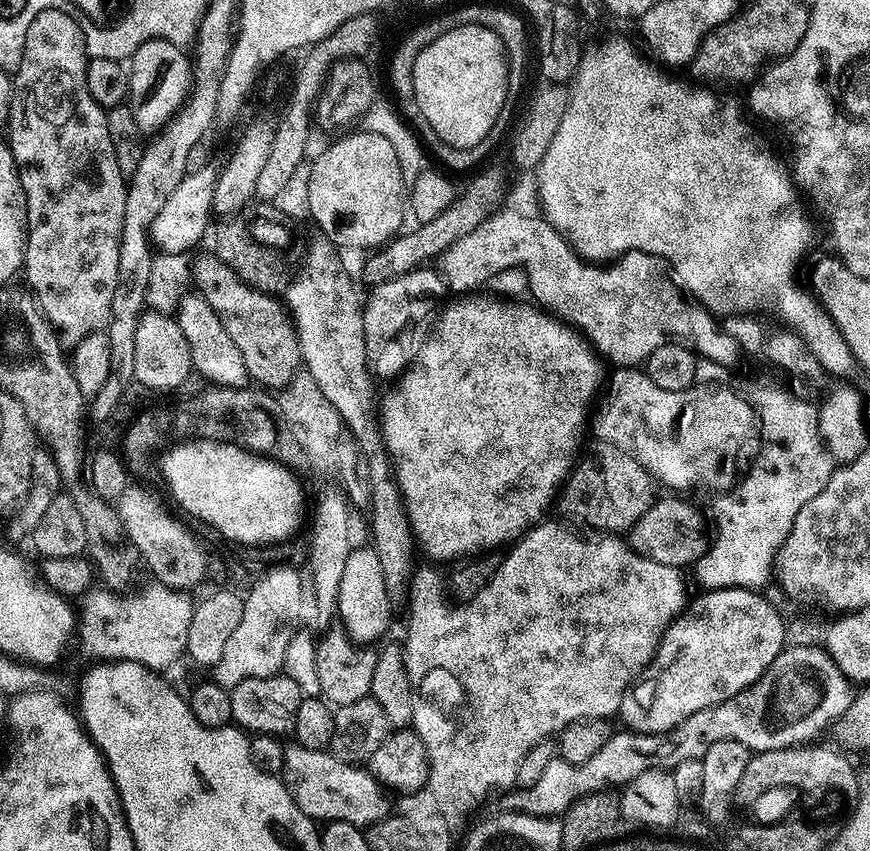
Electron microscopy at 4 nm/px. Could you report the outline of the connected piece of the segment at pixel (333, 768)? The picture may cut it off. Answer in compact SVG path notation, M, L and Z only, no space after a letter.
M292 742L284 752L283 783L287 784L298 810L314 822L341 820L364 830L390 815L389 793L367 767L347 764L328 750L306 750Z

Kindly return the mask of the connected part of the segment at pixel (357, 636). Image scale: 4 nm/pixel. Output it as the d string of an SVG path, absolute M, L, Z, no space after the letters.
M353 547L346 558L346 567L342 573L342 583L338 586L336 610L338 620L357 642L374 642L378 636L392 624L393 597L386 590L386 578L382 574L382 562L378 562L375 547Z

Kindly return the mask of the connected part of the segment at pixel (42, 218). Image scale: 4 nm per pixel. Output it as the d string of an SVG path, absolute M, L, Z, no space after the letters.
M63 7L44 10L30 22L30 30L26 30L26 46L22 54L22 66L14 73L14 100L24 108L9 107L6 127L8 148L14 154L16 166L22 182L22 190L26 194L26 210L28 211L28 230L26 233L26 247L24 249L24 262L22 276L28 279L32 287L35 303L39 304L41 312L49 324L56 329L61 345L75 346L79 340L86 338L92 332L107 329L108 319L111 318L110 306L114 298L114 290L118 286L118 250L122 242L122 218L126 214L126 194L128 186L122 170L118 170L118 157L114 154L114 142L110 142L108 129L108 114L105 109L90 98L90 90L86 90L86 66L89 54L84 41L84 28L70 13L64 12Z

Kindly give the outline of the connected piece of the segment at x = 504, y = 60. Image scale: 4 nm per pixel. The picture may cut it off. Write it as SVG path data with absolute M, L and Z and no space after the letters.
M459 24L434 38L418 62L414 62L412 96L420 111L420 120L434 130L437 141L452 150L467 150L488 138L494 122L502 119L500 111L508 100L508 58L504 47L490 30L481 24Z

